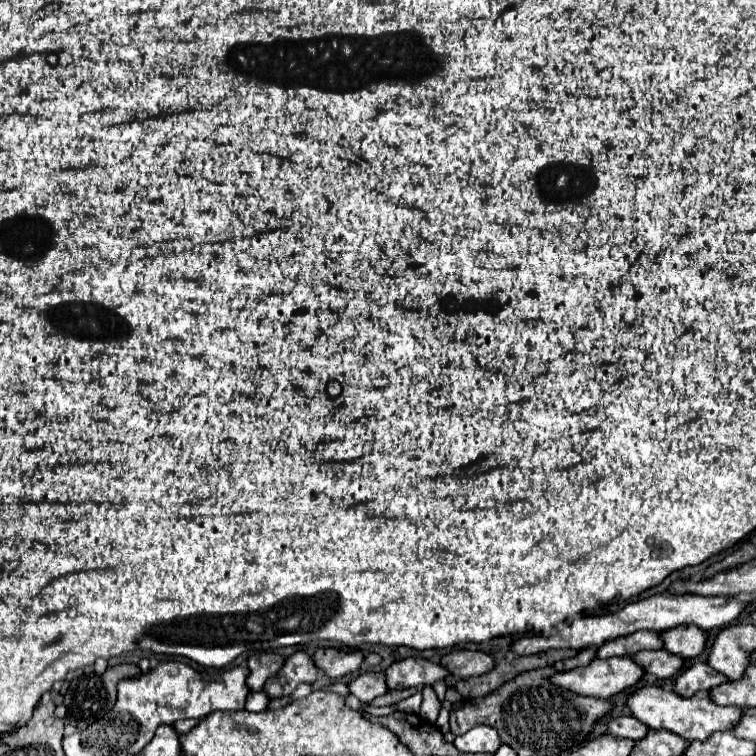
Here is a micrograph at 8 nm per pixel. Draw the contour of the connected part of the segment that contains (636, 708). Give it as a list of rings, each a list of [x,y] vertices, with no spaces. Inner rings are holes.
[[[644,685],[628,695],[626,705],[628,705],[630,713],[638,721],[648,725],[650,729],[668,729],[668,731],[684,737],[686,741],[704,741],[704,739],[708,739],[708,735],[712,735],[716,731],[730,729],[736,723],[736,719],[740,719],[738,707],[720,707],[720,705],[712,703],[708,699],[708,691],[698,691],[690,699],[684,699],[684,697],[676,695],[674,691],[666,691],[656,685]]]

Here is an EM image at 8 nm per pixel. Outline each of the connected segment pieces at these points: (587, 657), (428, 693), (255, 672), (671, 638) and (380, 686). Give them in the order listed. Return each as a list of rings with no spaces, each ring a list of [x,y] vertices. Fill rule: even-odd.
[[[584,647],[584,649],[580,649],[574,657],[564,659],[562,665],[564,665],[566,671],[568,671],[568,669],[574,669],[574,667],[582,667],[582,665],[588,665],[588,663],[594,659],[594,655],[596,655],[596,649],[594,649],[594,647]]]
[[[426,685],[422,689],[422,695],[424,695],[424,701],[422,701],[422,707],[420,707],[420,715],[426,717],[426,719],[434,719],[436,713],[438,713],[438,697],[436,697],[432,685]]]
[[[260,651],[248,659],[250,679],[246,681],[250,691],[262,691],[266,679],[276,675],[284,665],[284,657],[274,651]]]
[[[680,625],[674,629],[660,631],[658,635],[660,635],[666,651],[670,651],[678,657],[684,657],[684,659],[700,655],[704,649],[704,643],[706,643],[706,633],[696,625]]]
[[[366,671],[360,673],[356,679],[352,679],[348,683],[348,691],[352,695],[356,695],[360,699],[360,703],[370,703],[372,699],[376,699],[378,695],[384,695],[388,691],[386,681],[384,681],[384,673],[382,671]]]

